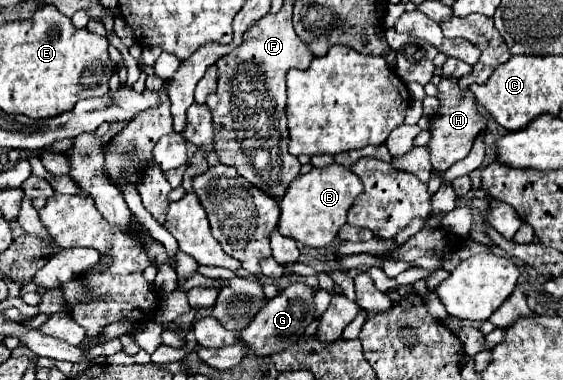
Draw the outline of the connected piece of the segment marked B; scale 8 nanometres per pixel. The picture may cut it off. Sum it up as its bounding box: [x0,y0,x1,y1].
[278,163,362,247]

